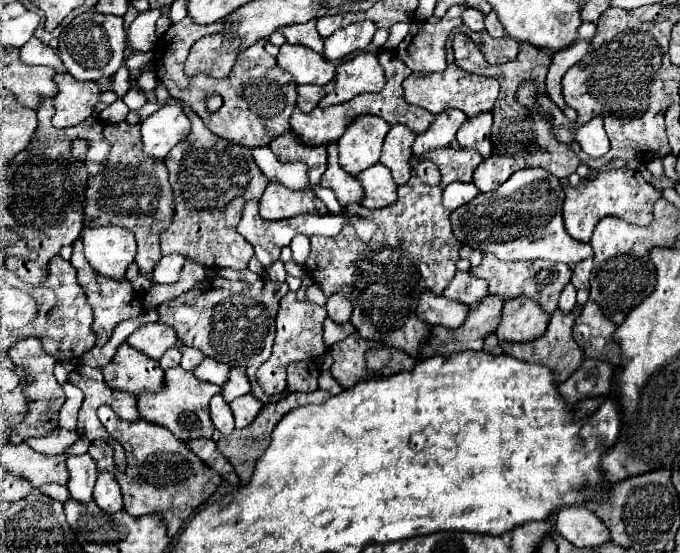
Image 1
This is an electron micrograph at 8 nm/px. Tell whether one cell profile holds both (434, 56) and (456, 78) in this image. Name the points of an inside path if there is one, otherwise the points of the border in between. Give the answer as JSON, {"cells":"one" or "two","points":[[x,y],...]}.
{"cells":"two","points":[[412,73],[416,75],[427,75],[437,72],[443,72],[443,70],[446,68],[445,44],[447,40]]}

